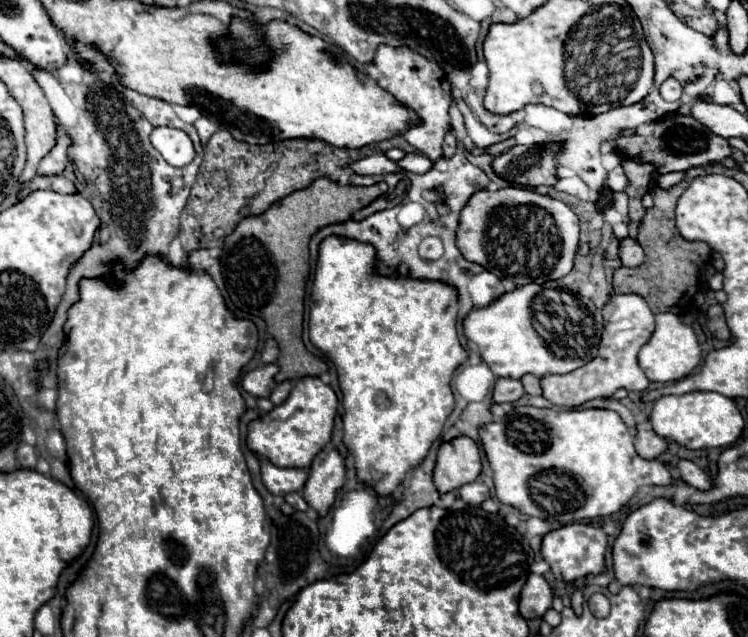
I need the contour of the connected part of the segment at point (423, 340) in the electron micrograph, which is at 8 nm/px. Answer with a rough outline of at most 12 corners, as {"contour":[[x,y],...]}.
{"contour":[[320,244],[310,340],[358,480],[392,494],[454,410],[458,294]]}

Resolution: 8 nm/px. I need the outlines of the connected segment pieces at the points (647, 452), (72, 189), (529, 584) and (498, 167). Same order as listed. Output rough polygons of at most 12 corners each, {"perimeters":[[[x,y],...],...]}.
{"perimeters":[[[650,422],[638,426],[636,452],[654,460],[666,450]],[[36,176],[18,190],[22,200],[34,190],[78,194],[64,176]],[[530,574],[520,594],[520,614],[542,618],[552,606],[544,576]],[[558,144],[514,146],[492,160],[512,186],[554,186]]]}

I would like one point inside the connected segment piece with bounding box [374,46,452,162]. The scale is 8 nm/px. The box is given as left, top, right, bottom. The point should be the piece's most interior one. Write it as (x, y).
(419, 84)

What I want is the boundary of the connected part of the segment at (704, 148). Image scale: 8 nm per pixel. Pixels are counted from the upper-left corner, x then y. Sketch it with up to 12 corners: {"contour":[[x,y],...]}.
{"contour":[[692,116],[612,142],[622,158],[686,172],[730,156],[726,138]]}

